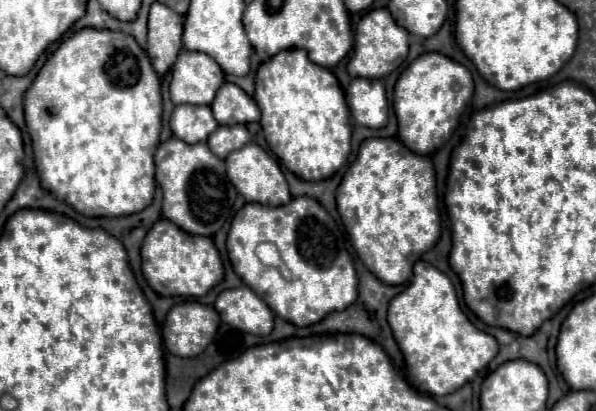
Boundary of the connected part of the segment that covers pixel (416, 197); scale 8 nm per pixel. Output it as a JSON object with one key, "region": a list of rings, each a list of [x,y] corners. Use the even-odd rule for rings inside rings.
{"region":[[[369,138],[361,144],[355,162],[347,168],[337,188],[337,210],[343,226],[349,232],[353,248],[363,264],[385,284],[403,284],[409,280],[415,260],[435,246],[439,240],[441,224],[437,210],[435,172],[431,158],[417,156],[395,138]]]}

